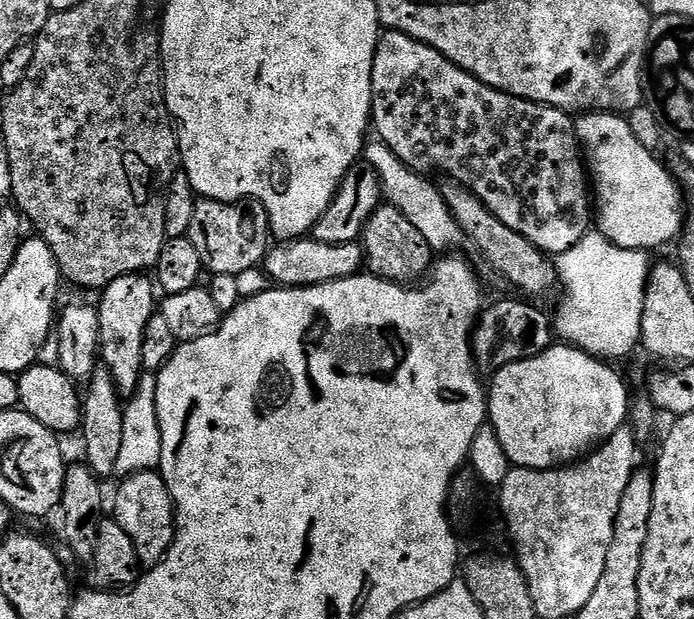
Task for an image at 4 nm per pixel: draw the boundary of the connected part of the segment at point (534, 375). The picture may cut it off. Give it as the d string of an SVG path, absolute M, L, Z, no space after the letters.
M560 342L542 354L495 369L492 388L490 384L486 392L486 416L510 464L539 469L567 466L625 427L630 416L630 395L623 378L611 367L615 368L589 352Z

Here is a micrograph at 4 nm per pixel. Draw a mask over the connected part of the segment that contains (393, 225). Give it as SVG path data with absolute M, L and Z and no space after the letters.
M387 202L381 203L376 212L370 214L364 226L362 247L367 271L373 276L381 276L383 280L392 280L396 284L408 286L419 281L419 276L423 272L425 275L434 263L434 250L430 242L422 238L418 226L412 225L406 219L406 214L402 214L402 210Z

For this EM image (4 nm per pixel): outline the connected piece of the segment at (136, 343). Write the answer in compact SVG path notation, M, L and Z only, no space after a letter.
M133 274L122 278L114 278L114 282L106 285L99 296L99 355L102 357L103 367L110 370L121 397L127 398L136 391L140 377L144 372L142 366L142 338L146 334L146 322L150 322L150 318L157 311L158 292L153 281L147 275Z

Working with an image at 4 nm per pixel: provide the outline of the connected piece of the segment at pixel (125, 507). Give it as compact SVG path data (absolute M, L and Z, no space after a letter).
M156 470L135 472L133 476L123 477L119 483L114 519L120 523L122 530L126 530L126 534L130 534L130 542L134 542L134 550L138 550L141 565L145 569L153 568L166 558L176 537L176 507L172 495Z

